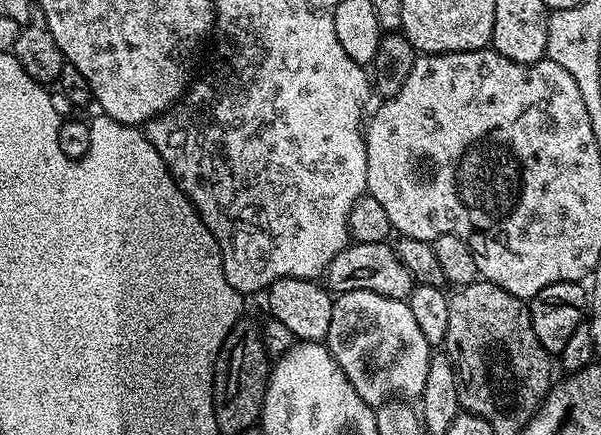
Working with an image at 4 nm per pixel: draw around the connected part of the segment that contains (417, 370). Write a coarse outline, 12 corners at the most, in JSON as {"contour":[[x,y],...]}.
{"contour":[[337,294],[324,344],[364,403],[421,398],[406,301]]}

